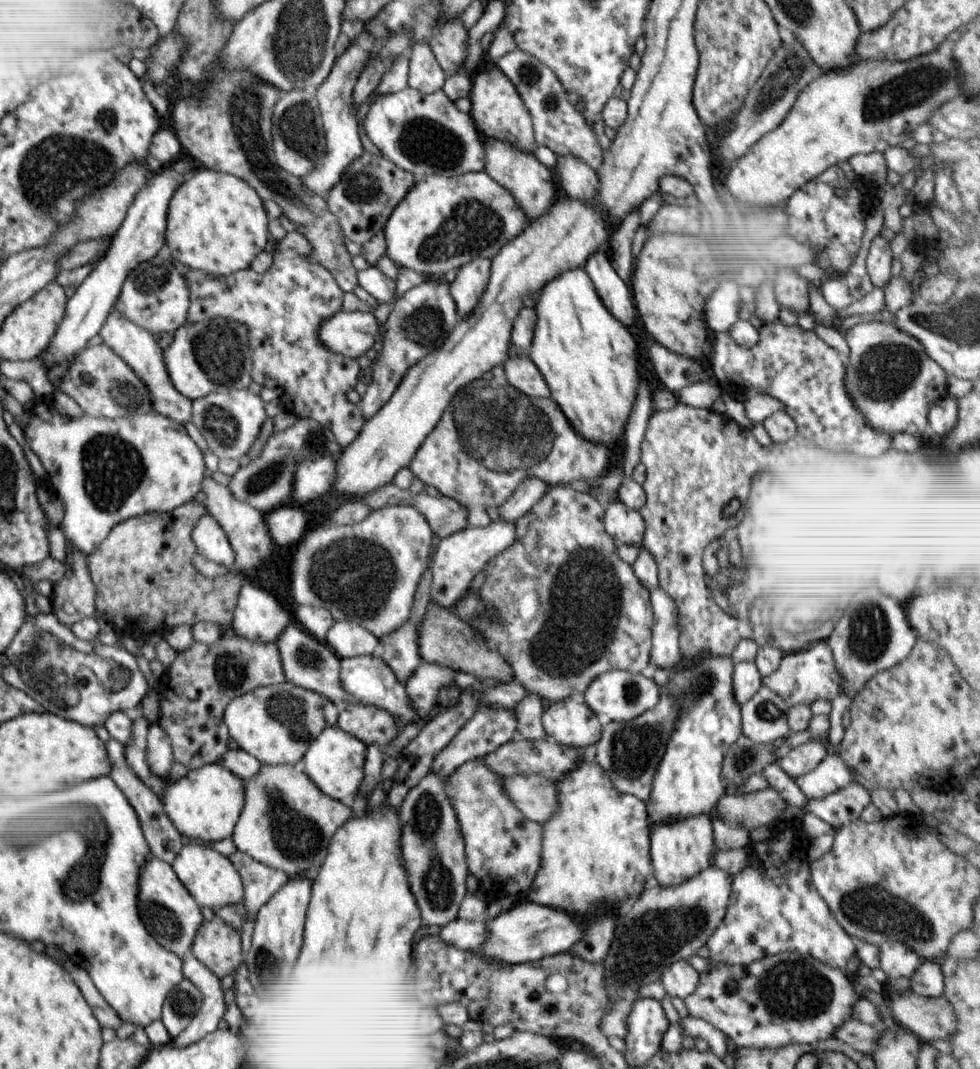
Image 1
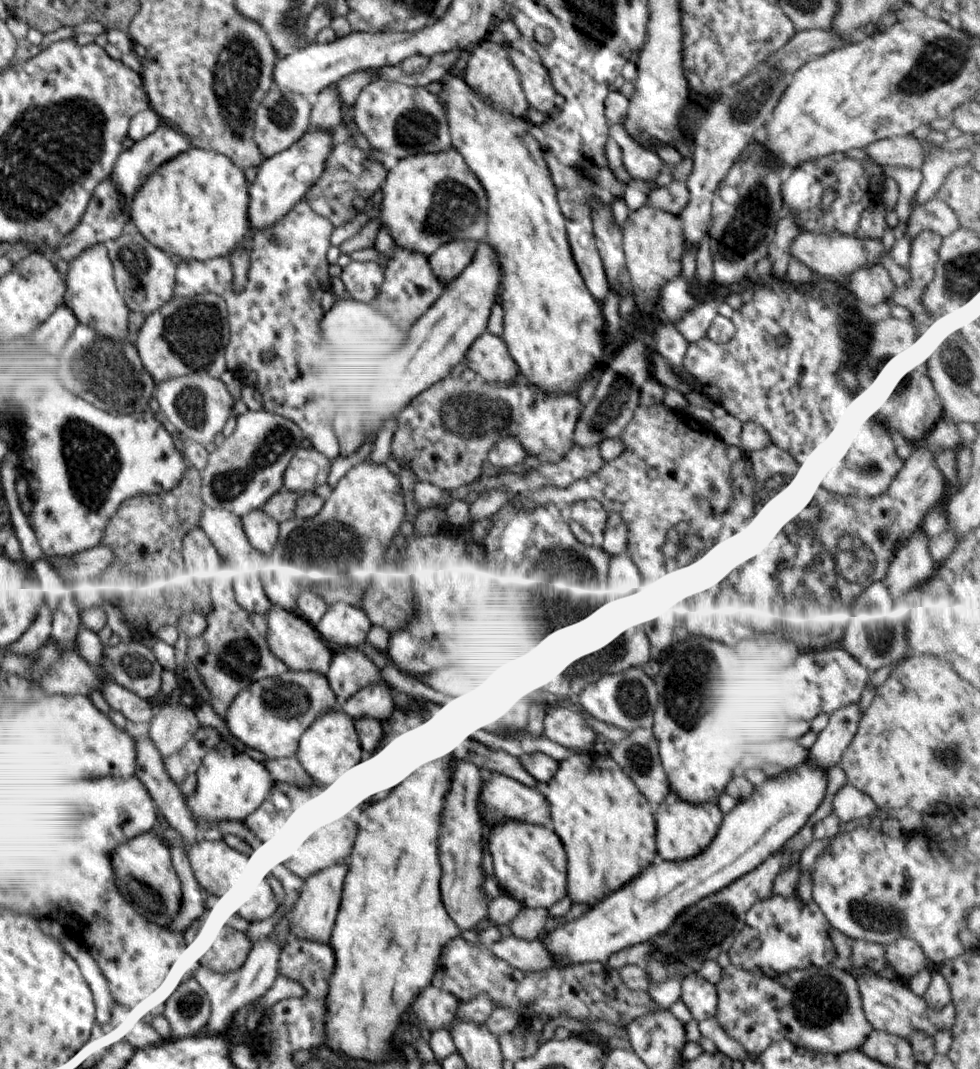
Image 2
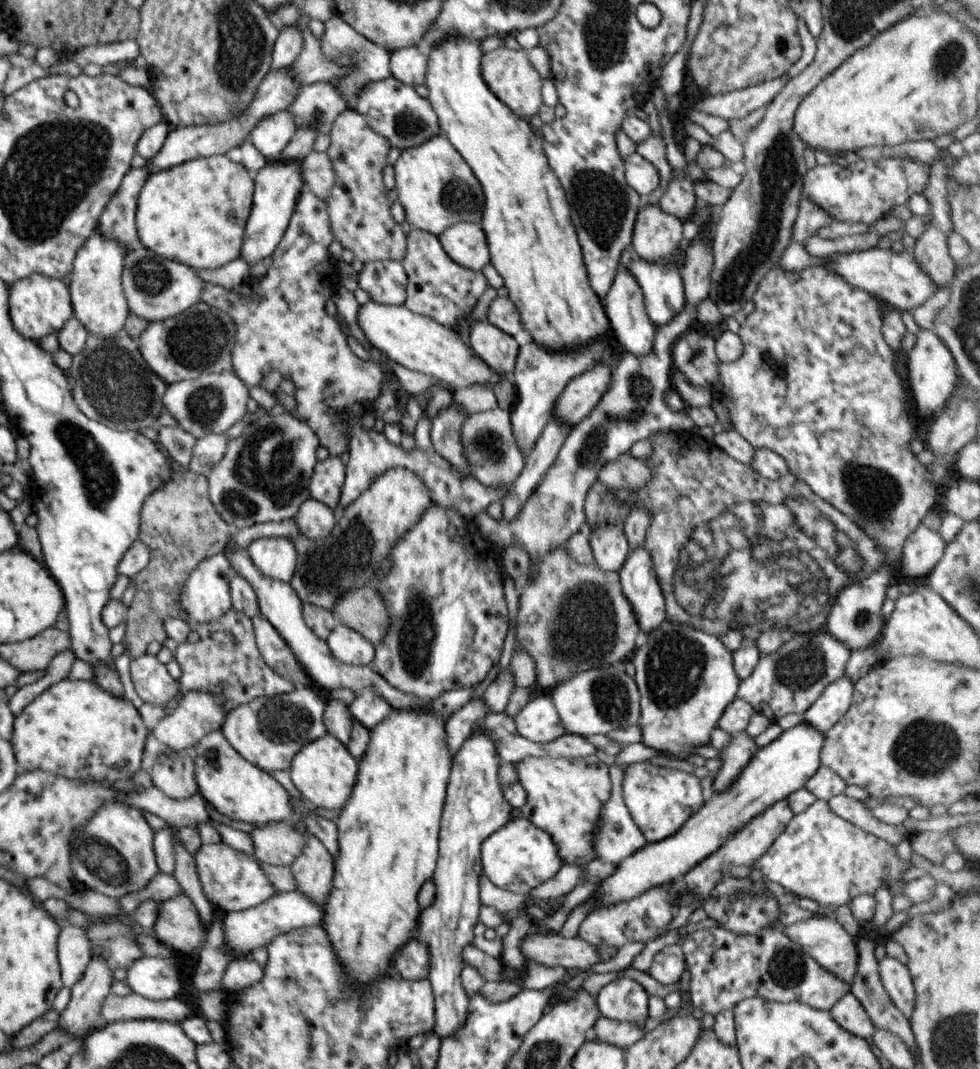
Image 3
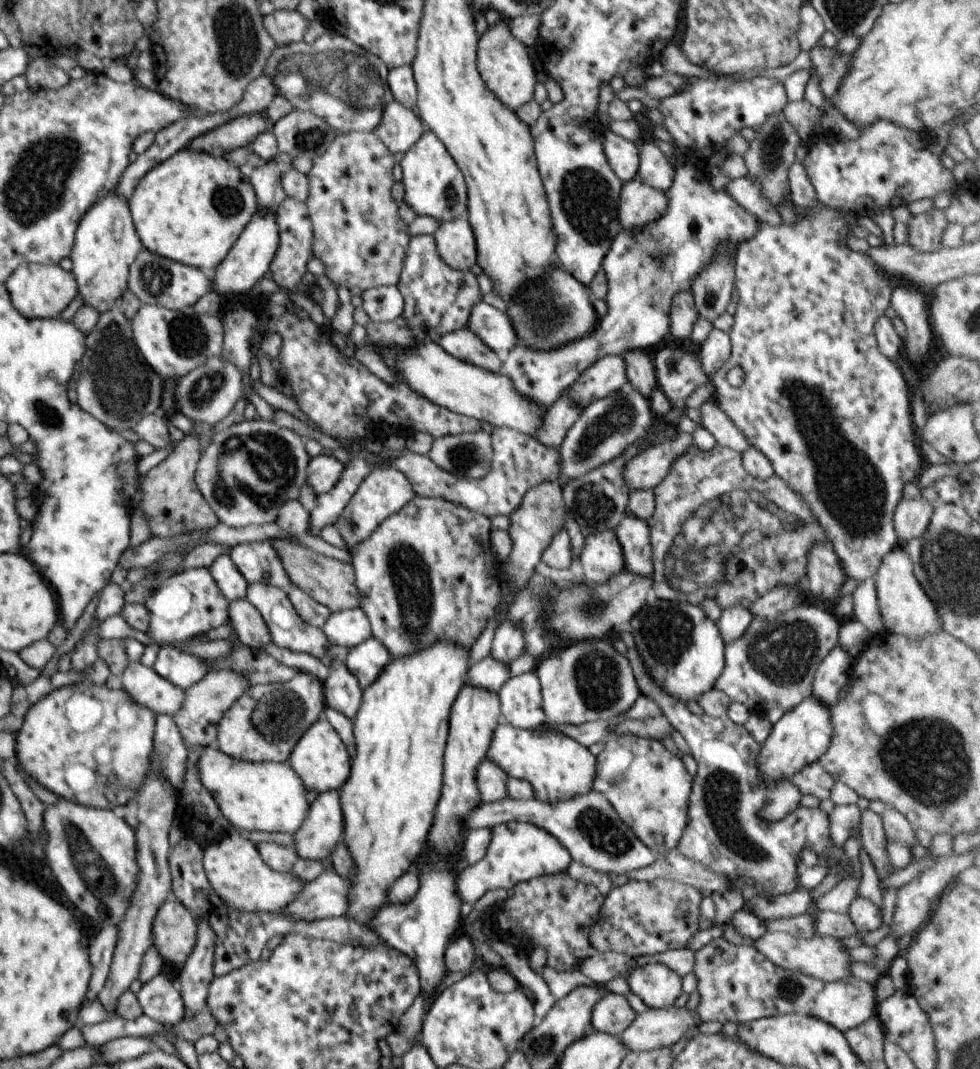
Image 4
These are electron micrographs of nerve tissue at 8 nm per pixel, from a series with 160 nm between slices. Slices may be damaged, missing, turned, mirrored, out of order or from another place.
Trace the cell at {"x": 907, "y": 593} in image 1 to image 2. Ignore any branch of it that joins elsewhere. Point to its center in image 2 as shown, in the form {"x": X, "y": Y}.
{"x": 912, "y": 566}

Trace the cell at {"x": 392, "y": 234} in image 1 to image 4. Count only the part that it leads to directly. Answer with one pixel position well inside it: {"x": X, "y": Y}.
{"x": 434, "y": 185}

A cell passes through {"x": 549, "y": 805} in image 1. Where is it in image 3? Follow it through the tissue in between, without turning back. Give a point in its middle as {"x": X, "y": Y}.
{"x": 476, "y": 810}

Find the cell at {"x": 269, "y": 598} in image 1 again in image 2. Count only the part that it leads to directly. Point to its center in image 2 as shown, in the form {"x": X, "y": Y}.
{"x": 250, "y": 595}

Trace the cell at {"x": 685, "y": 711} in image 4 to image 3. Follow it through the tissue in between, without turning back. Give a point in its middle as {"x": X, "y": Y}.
{"x": 736, "y": 757}

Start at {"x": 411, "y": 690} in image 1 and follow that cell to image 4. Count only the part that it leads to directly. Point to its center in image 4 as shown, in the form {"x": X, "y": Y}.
{"x": 427, "y": 575}

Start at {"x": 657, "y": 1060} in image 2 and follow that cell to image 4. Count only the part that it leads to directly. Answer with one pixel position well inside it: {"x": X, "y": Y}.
{"x": 612, "y": 1015}

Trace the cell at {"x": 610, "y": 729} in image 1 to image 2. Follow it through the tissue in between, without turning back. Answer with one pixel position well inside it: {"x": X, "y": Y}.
{"x": 638, "y": 755}

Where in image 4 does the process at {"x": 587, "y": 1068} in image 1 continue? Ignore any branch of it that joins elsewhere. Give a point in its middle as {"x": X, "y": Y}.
{"x": 656, "y": 1029}

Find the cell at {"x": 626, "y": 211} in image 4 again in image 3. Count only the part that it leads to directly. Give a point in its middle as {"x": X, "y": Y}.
{"x": 657, "y": 236}

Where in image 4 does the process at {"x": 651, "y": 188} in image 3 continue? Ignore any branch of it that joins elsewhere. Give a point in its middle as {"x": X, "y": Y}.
{"x": 624, "y": 157}

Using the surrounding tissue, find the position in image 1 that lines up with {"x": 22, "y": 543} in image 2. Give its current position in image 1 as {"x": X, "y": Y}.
{"x": 25, "y": 552}

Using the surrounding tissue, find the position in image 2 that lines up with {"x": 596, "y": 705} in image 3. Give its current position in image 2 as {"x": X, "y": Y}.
{"x": 609, "y": 703}

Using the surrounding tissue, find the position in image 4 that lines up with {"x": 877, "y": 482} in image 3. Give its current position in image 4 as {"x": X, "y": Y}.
{"x": 865, "y": 464}

